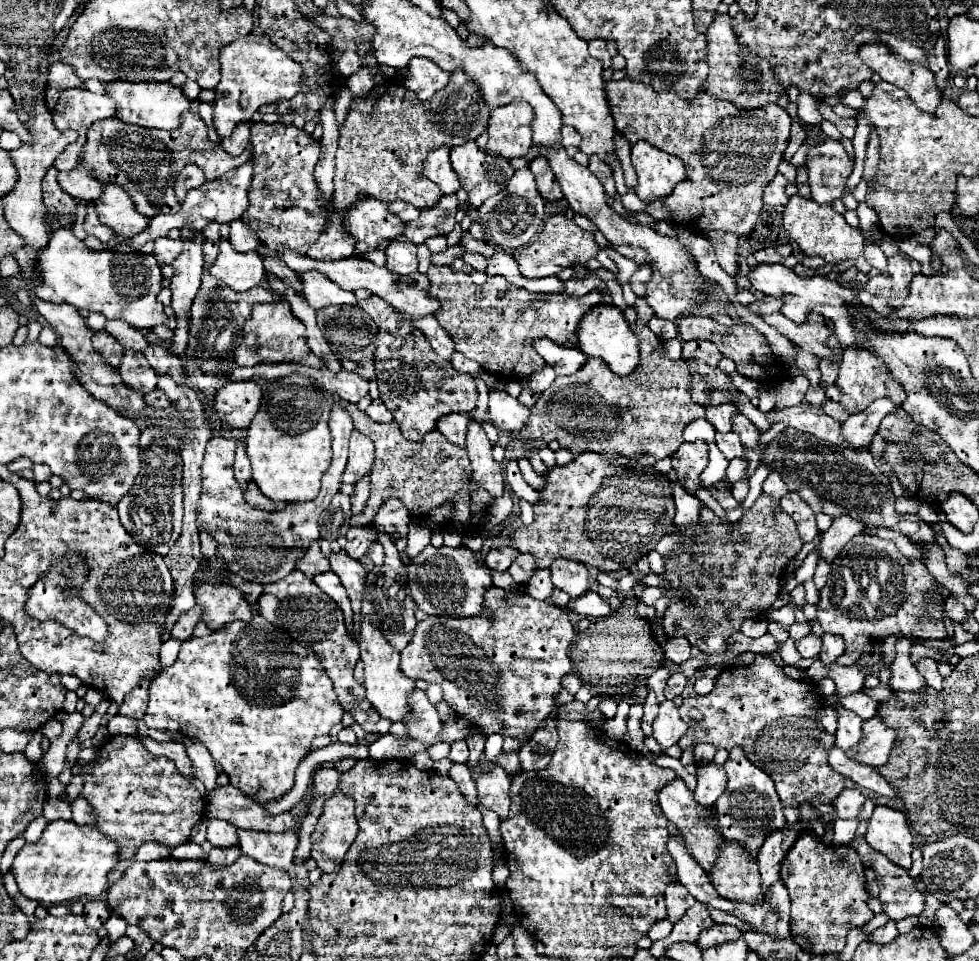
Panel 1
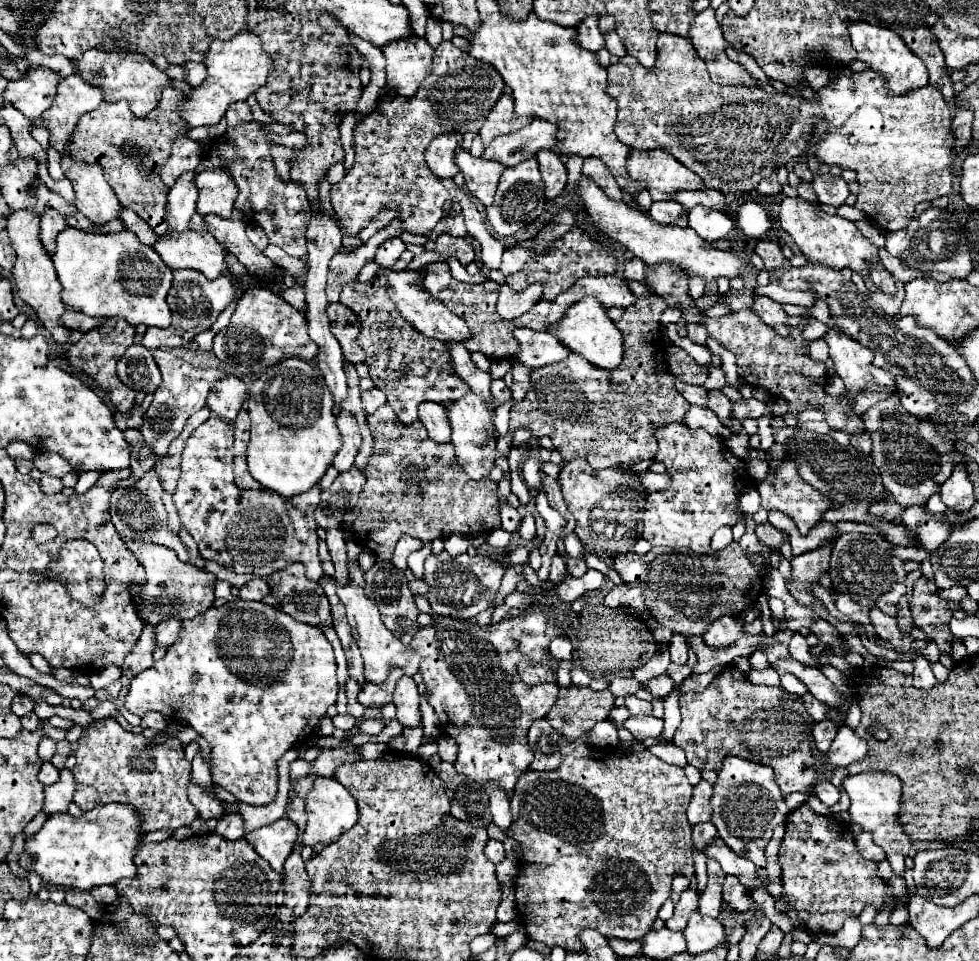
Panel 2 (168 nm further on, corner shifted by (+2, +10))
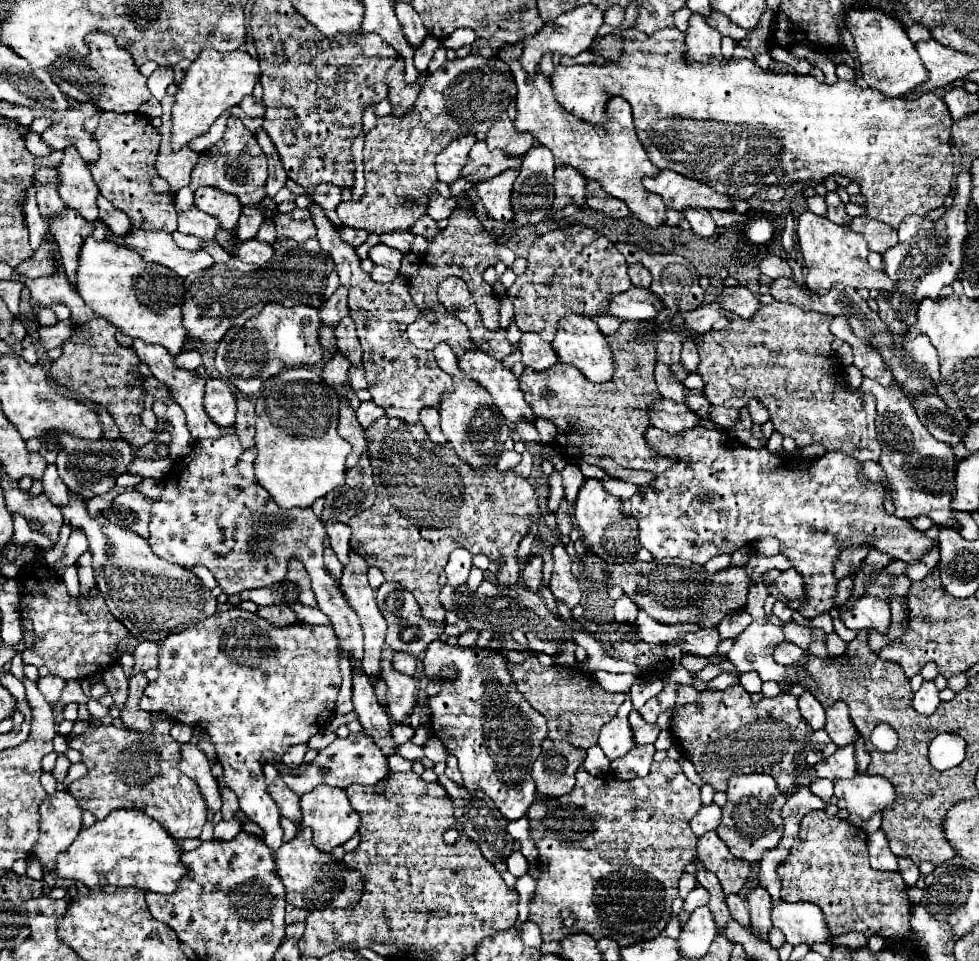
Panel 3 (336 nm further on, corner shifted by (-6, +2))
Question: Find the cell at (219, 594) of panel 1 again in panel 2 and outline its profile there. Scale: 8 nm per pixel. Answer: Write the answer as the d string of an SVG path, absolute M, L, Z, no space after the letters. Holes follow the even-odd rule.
M126 541L128 549L134 553L134 557L144 565L146 571L146 585L140 595L140 611L146 619L146 623L162 623L168 617L182 617L192 619L198 613L204 613L210 609L214 601L214 577L210 573L204 573L192 565L182 563L176 553L162 545L150 545L150 543L130 543Z

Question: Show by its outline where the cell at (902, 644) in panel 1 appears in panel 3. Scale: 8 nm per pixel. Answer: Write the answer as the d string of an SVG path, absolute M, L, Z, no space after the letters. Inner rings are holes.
M860 595L850 597L844 605L838 607L840 619L848 629L878 629L880 633L888 633L890 627L890 603L874 597L874 595Z

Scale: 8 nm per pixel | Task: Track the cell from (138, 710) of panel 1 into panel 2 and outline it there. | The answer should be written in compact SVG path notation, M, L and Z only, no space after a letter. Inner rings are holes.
M144 625L144 631L142 631L132 655L128 655L128 659L124 661L124 667L122 667L120 683L124 687L130 685L132 677L136 677L140 671L148 669L154 663L154 659L152 659L154 649L156 649L156 625Z

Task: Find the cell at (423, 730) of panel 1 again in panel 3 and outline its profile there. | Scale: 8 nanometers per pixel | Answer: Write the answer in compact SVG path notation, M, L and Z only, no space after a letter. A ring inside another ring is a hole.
M384 645L380 655L380 679L386 683L386 709L394 721L402 723L416 705L416 679L396 671L392 667L392 655L394 649L390 645Z

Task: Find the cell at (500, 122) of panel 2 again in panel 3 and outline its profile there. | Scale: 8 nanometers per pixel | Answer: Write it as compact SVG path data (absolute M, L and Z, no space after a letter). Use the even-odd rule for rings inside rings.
M504 117L490 127L490 131L486 133L486 143L488 149L504 151L506 157L522 157L532 147L534 139L528 133L516 131L514 123L508 117Z

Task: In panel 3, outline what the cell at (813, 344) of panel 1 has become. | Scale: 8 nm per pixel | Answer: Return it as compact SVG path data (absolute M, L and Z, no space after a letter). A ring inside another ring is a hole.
M864 379L860 385L860 393L872 393L878 403L876 417L876 435L882 447L880 465L886 473L886 479L892 487L892 503L896 507L896 517L916 517L926 515L936 525L944 523L948 527L958 527L958 521L952 515L950 501L956 495L954 485L954 453L948 443L940 443L932 439L920 419L916 419L916 411L908 403L908 397L900 387L882 387L872 379Z

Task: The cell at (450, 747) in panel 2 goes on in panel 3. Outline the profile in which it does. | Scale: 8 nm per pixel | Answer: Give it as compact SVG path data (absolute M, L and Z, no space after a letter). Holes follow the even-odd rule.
M448 755L448 759L446 759L446 777L448 777L450 781L454 781L456 785L462 785L462 775L460 775L460 771L458 771L456 757L452 757L452 755Z

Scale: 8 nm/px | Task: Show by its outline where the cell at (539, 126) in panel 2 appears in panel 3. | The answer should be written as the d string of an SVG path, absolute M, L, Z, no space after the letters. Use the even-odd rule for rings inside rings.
M478 141L468 153L468 163L460 171L460 177L464 177L470 183L482 183L508 169L518 169L518 167L520 167L520 157L508 159L496 149L494 151L486 149L486 141Z

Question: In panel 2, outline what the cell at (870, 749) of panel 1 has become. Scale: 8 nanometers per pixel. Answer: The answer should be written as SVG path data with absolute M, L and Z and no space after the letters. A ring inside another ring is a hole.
M842 725L826 757L828 763L836 767L846 767L850 763L862 761L866 755L868 755L868 741L858 737L854 729L846 729L846 725Z

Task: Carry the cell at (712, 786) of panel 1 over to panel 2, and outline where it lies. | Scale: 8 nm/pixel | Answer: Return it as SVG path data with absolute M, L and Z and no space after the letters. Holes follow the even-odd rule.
M702 779L694 787L694 795L692 795L690 805L688 805L688 821L690 821L690 825L698 825L698 823L710 821L710 815L712 815L710 797L712 797L712 783Z

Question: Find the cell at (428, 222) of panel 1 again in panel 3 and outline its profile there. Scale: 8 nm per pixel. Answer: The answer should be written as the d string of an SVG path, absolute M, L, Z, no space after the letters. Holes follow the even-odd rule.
M340 287L330 299L326 299L320 307L320 319L330 325L336 327L340 323L342 317L348 315L348 305L346 305L346 291L344 287Z

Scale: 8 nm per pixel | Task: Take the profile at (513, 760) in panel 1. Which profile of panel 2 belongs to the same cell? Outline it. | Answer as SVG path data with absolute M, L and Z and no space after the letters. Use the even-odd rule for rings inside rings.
M530 611L520 617L506 615L500 623L480 627L452 617L434 617L432 625L420 627L410 641L410 647L420 655L420 673L424 677L424 685L430 691L430 705L440 717L440 731L450 735L458 743L458 759L454 763L456 771L466 775L476 783L496 781L502 789L512 795L516 779L526 771L532 763L532 751L528 747L528 727L544 717L550 707L558 699L558 683L538 683L526 685L522 683L516 665L520 661L530 661L538 665L550 665L556 673L560 667L560 659L552 657L548 645L554 637L566 637L564 629L556 623L550 623L550 615L546 611Z

